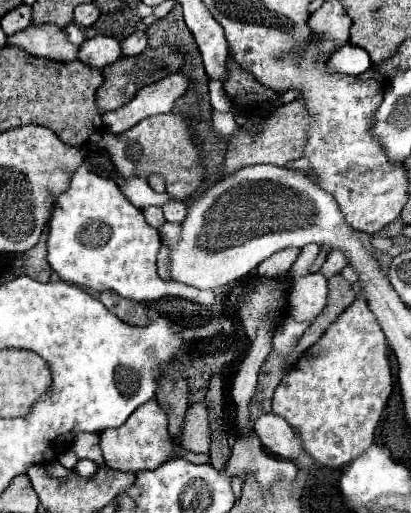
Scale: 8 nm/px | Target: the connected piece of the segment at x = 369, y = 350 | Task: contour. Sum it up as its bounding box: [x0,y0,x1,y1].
[272,294,394,468]

